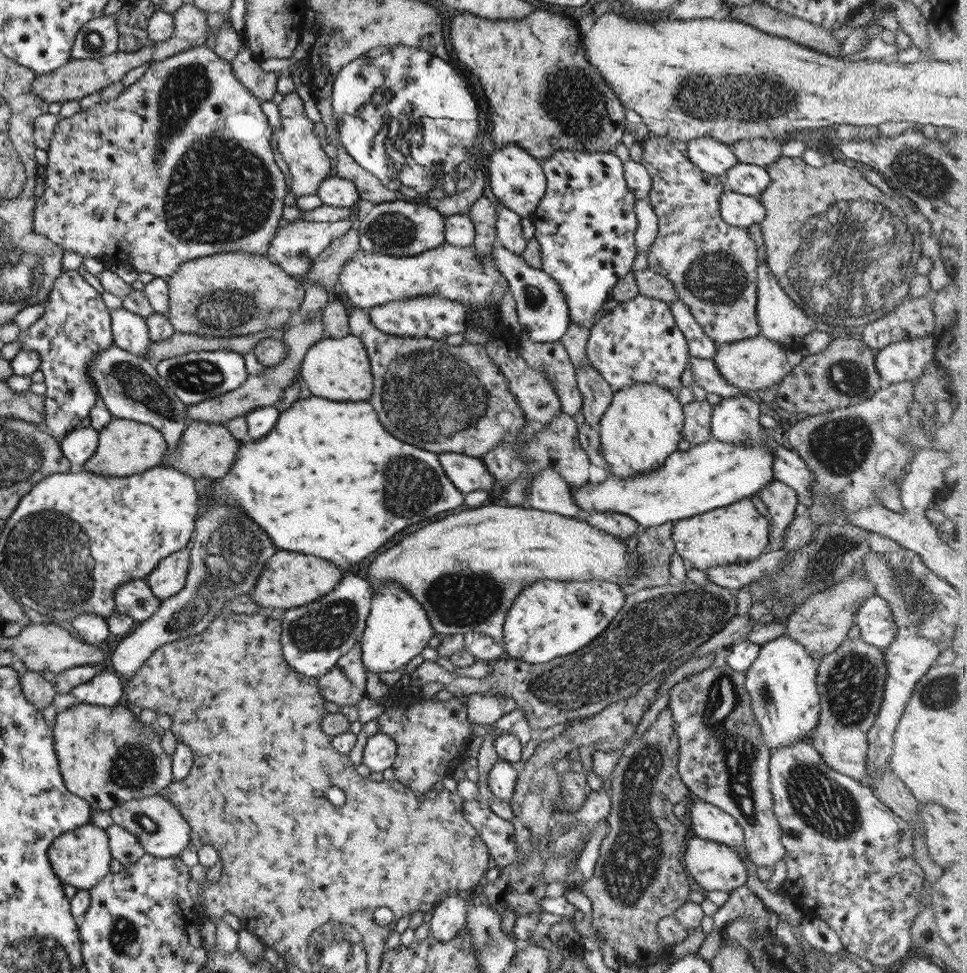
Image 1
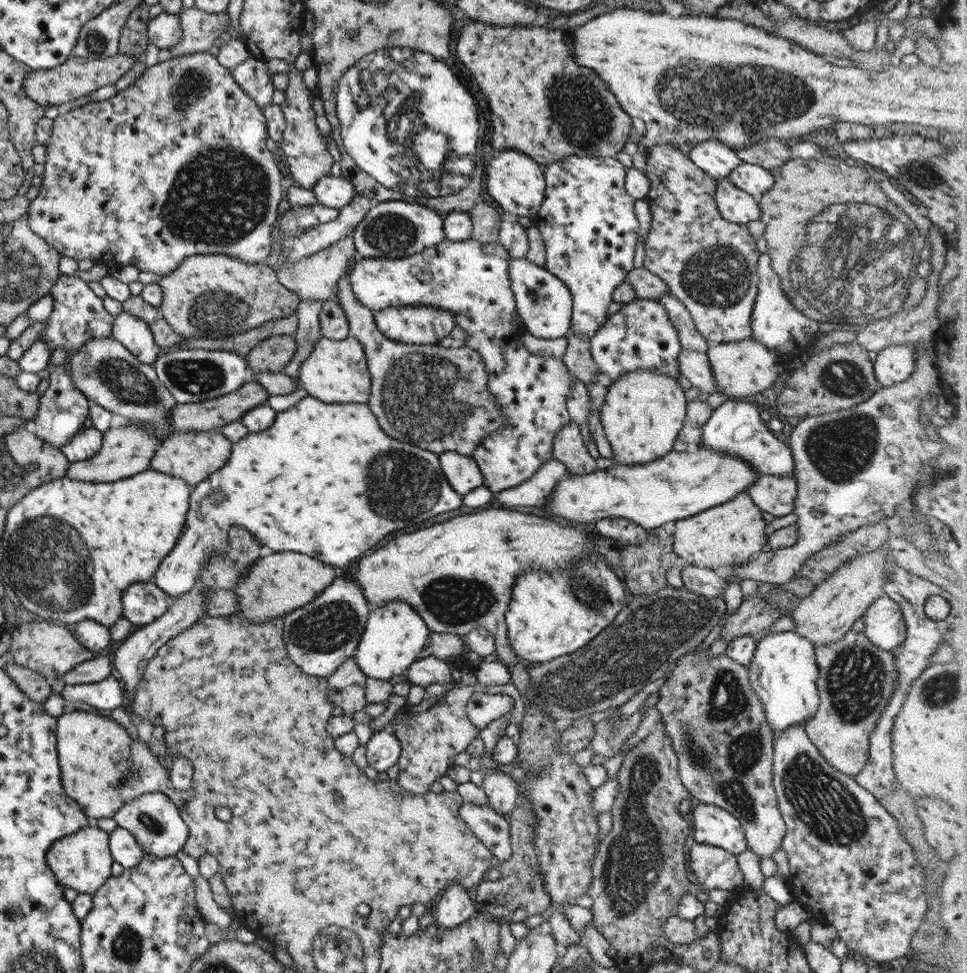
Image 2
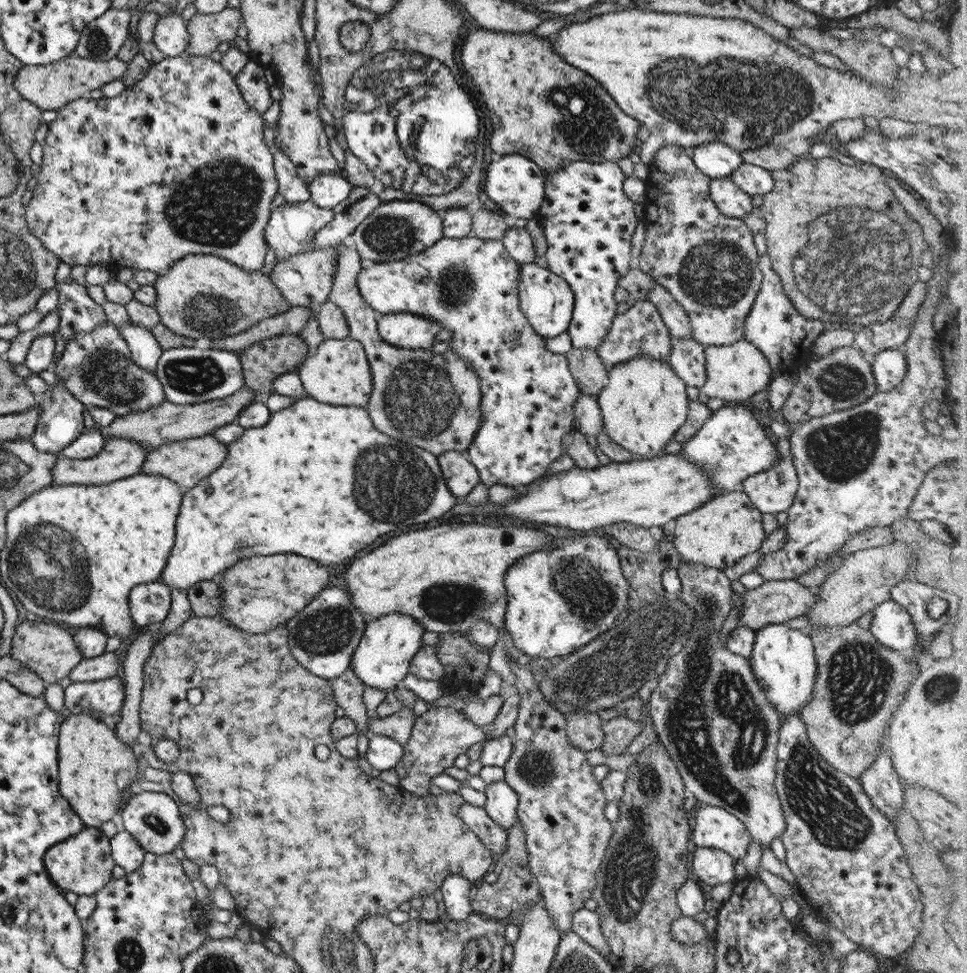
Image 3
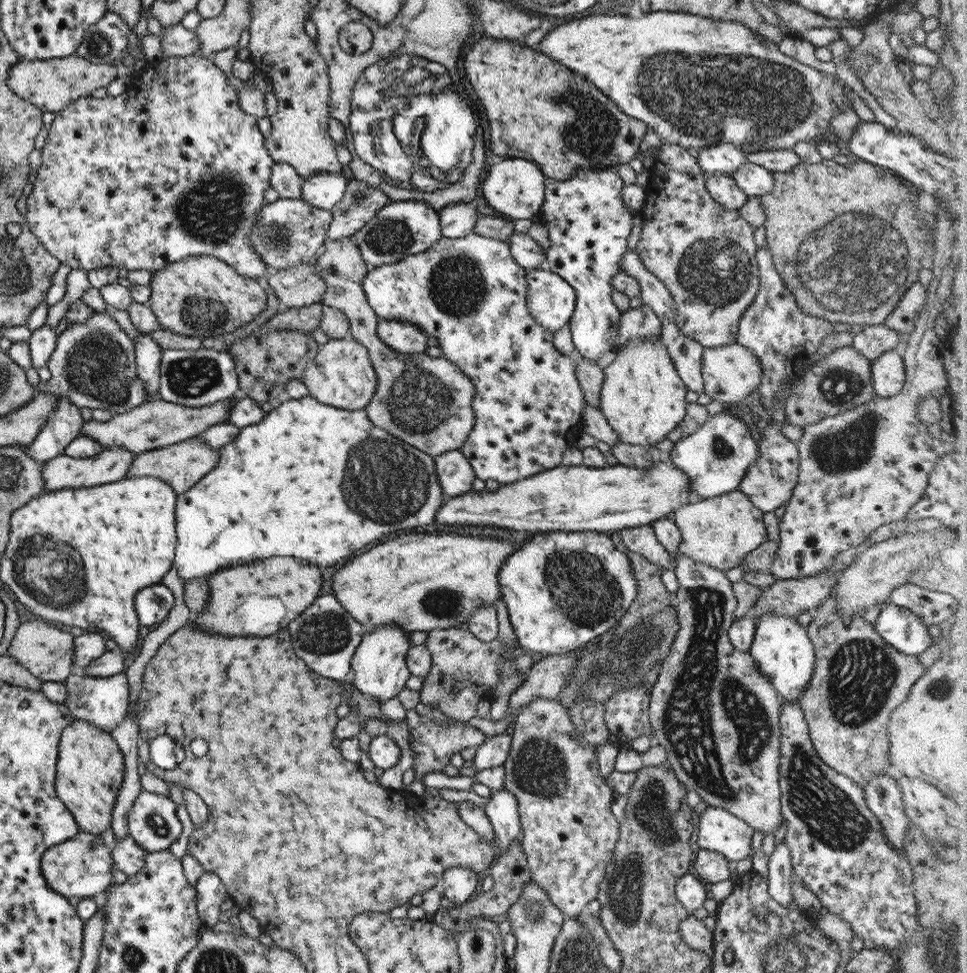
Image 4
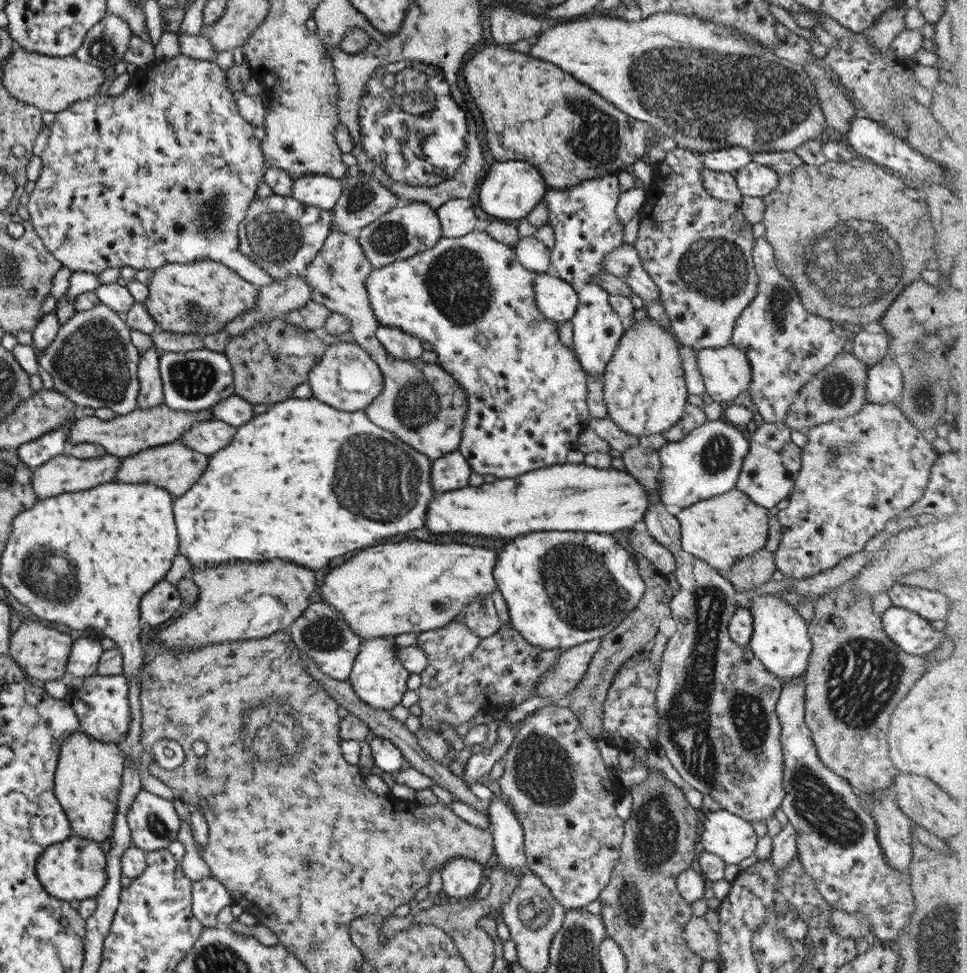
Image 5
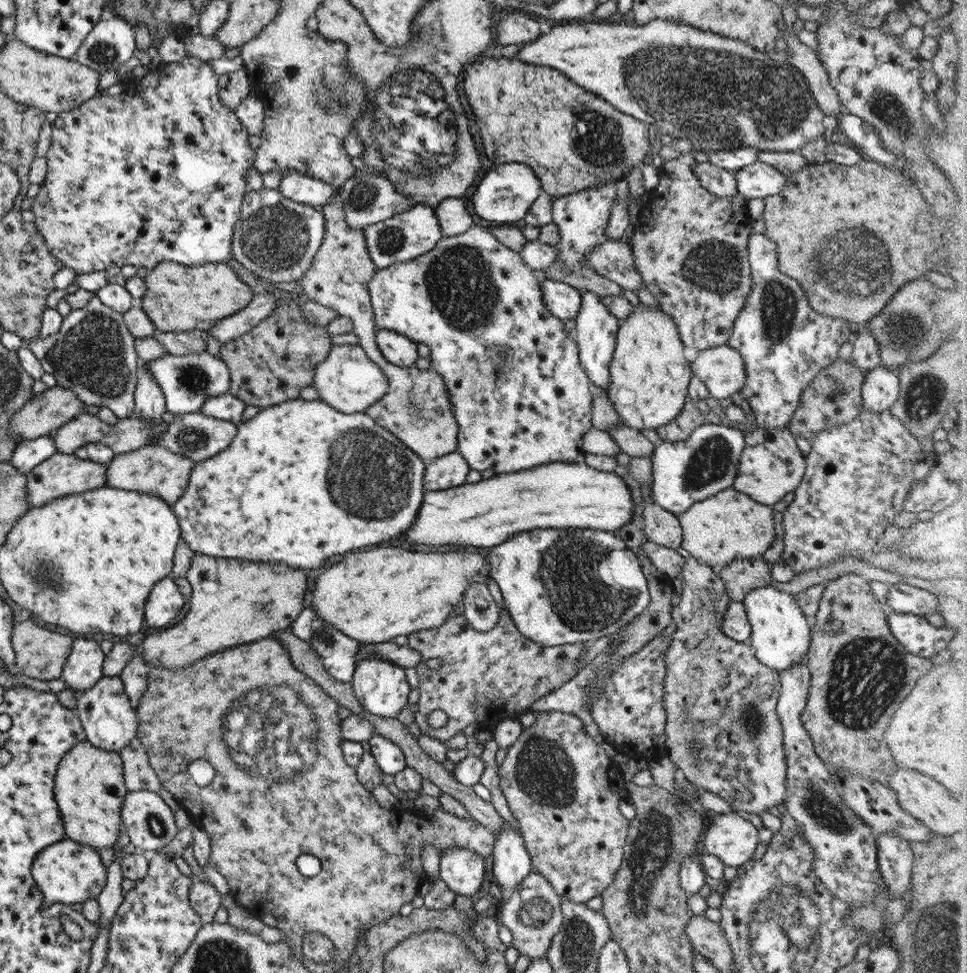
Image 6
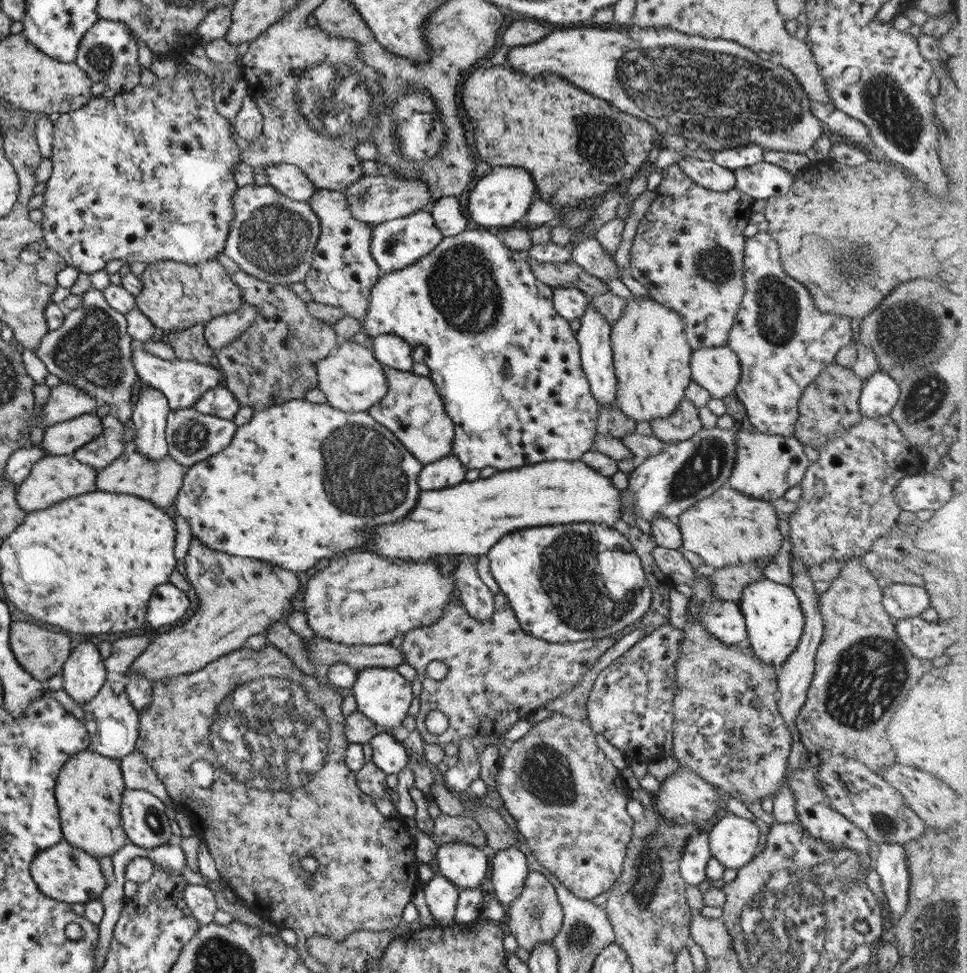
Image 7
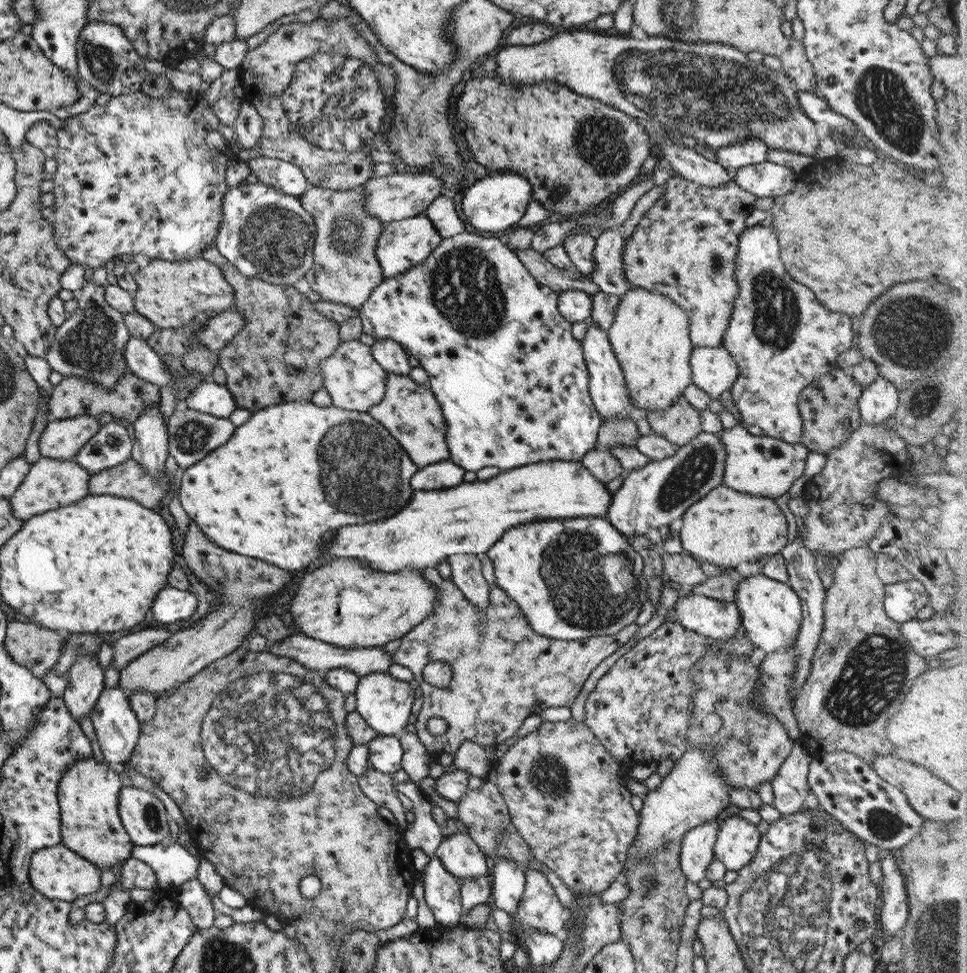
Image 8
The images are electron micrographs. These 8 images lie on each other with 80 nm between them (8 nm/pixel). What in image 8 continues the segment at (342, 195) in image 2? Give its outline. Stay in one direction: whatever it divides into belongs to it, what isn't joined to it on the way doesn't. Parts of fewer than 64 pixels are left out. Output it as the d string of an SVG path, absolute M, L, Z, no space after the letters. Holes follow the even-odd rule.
M261 157L251 158L251 160L246 160L245 163L247 164L247 168L249 168L249 174L256 178L257 183L273 188L282 194L293 196L293 198L299 198L299 196L303 196L303 192L310 187L301 169L289 162L277 160L275 158Z

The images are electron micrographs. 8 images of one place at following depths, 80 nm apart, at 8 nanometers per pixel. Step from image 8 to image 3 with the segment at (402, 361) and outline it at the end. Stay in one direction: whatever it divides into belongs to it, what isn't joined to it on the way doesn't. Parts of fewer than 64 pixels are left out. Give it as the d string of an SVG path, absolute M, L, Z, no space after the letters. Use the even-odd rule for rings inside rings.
M390 312L379 314L376 319L379 336L391 346L397 348L430 348L433 337L440 326L424 316L409 312Z

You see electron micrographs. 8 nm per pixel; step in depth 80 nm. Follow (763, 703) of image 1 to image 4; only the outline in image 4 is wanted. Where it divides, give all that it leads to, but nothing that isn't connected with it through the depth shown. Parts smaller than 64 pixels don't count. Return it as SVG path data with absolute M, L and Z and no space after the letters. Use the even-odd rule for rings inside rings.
M763 614L757 622L754 622L753 640L748 650L759 676L771 682L783 703L799 700L813 672L813 646L807 637L806 629L799 626L795 620L796 618L777 614Z

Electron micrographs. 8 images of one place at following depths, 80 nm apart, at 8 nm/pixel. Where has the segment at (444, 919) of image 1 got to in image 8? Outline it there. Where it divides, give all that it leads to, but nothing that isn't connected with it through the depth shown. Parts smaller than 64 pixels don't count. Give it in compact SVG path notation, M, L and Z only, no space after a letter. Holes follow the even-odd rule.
M457 831L442 838L435 849L435 855L443 868L459 882L465 878L473 880L486 876L485 855L467 833Z

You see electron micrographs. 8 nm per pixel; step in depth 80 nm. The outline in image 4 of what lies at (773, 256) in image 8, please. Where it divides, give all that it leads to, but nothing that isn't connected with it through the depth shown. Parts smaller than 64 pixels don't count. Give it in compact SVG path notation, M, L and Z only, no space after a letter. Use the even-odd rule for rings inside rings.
M763 245L757 248L754 255L759 276L758 289L751 304L738 320L735 343L751 350L758 360L761 374L756 392L763 409L771 414L774 398L784 388L784 382L793 386L798 380L802 380L805 369L819 359L816 352L825 336L832 332L847 332L854 336L863 329L863 325L845 321L830 322L805 314L798 307L786 283L774 270L768 247Z

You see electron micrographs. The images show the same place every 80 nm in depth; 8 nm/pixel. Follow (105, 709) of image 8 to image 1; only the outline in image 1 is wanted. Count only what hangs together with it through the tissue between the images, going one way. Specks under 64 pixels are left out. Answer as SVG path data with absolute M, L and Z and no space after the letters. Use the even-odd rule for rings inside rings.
M103 669L93 679L74 686L70 693L81 703L111 707L124 700L123 680L115 672Z

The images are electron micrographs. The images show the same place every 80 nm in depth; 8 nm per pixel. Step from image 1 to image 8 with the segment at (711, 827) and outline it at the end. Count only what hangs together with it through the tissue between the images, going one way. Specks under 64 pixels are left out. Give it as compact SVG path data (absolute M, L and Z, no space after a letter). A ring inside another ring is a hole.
M740 816L725 817L718 826L713 856L726 870L738 871L749 864L759 839L755 824L743 820Z

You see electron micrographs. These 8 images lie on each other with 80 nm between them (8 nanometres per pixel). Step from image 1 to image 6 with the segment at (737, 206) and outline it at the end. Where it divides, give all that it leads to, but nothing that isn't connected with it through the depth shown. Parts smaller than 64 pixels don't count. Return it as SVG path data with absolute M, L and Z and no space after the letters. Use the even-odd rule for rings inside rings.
M709 162L693 164L691 171L700 182L701 188L709 194L713 194L717 198L724 198L727 201L738 195L733 172L717 168Z

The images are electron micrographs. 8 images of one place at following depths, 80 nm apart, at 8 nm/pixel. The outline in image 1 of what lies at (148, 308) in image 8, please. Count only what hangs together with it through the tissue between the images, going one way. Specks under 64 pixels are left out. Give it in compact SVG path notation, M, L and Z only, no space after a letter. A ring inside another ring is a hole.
M233 251L218 253L211 256L205 256L197 258L195 260L189 260L185 262L179 269L177 269L172 275L163 278L167 283L167 296L168 307L165 317L172 326L172 330L175 333L194 334L197 336L206 337L234 337L241 335L248 335L254 332L259 332L265 329L276 329L288 324L293 317L296 316L298 306L304 297L304 287L293 277L293 275L287 274L277 264L275 264L270 258L263 255L249 255L249 252Z

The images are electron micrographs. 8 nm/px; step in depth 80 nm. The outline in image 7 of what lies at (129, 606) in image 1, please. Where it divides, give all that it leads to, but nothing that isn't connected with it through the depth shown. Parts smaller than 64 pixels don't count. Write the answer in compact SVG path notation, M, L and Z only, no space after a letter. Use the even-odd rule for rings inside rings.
M166 582L157 586L147 604L145 620L151 627L161 627L185 616L189 608L188 593Z

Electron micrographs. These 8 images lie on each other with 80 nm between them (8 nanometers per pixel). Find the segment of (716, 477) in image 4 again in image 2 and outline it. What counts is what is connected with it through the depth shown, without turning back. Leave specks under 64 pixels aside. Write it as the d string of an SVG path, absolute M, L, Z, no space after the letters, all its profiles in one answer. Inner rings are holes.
M729 398L712 410L701 427L700 442L696 446L710 448L746 460L761 475L785 476L794 478L791 451L782 437L774 435L765 425L763 411L754 403L742 399Z

